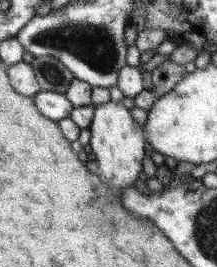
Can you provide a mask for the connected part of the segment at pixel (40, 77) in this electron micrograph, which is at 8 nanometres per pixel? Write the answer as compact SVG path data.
M51 56L35 57L32 68L43 91L65 94L74 79L63 64Z

